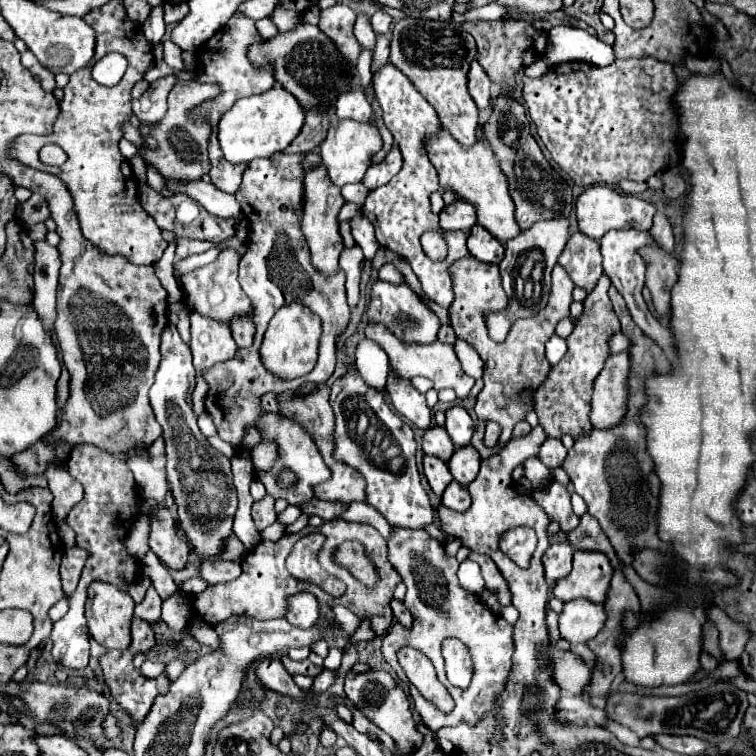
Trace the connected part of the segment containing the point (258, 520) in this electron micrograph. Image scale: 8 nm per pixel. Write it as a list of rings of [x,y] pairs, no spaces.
[[[265,496],[263,500],[259,500],[259,502],[253,504],[251,514],[253,514],[253,522],[255,522],[255,526],[257,526],[259,532],[265,530],[267,526],[271,526],[273,520],[277,518],[277,512],[275,512],[273,504],[275,504],[275,498],[271,498],[271,496]]]

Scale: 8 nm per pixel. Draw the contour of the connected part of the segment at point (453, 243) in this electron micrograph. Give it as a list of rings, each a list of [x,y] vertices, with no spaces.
[[[391,62],[381,66],[377,72],[373,72],[373,88],[375,96],[383,108],[383,120],[387,128],[391,130],[395,144],[401,150],[403,156],[403,166],[401,170],[385,184],[369,192],[365,204],[363,204],[363,214],[375,224],[375,236],[377,242],[395,254],[403,256],[413,272],[417,274],[423,292],[439,306],[449,308],[453,300],[453,290],[451,290],[451,276],[447,272],[447,266],[451,266],[451,260],[459,260],[463,256],[469,256],[469,250],[465,246],[467,236],[463,232],[443,232],[447,236],[449,244],[449,256],[443,262],[433,262],[425,256],[419,236],[427,228],[439,228],[439,216],[431,212],[431,202],[429,196],[439,190],[439,180],[433,164],[429,162],[427,150],[423,148],[423,140],[433,136],[439,128],[439,118],[433,110],[433,106],[417,92],[413,82]]]

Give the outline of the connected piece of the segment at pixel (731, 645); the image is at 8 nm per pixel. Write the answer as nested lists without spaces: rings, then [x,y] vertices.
[[[709,608],[709,618],[717,624],[717,630],[719,630],[719,640],[721,640],[721,650],[725,654],[727,660],[739,660],[739,656],[743,654],[745,650],[745,644],[747,644],[747,636],[749,636],[749,630],[727,618],[727,614],[723,614],[719,608]]]

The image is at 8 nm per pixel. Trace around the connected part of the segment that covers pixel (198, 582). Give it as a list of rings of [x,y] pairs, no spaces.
[[[194,577],[183,583],[182,590],[188,594],[199,594],[203,592],[207,586],[209,586],[209,584],[207,584],[203,579],[200,577]]]

